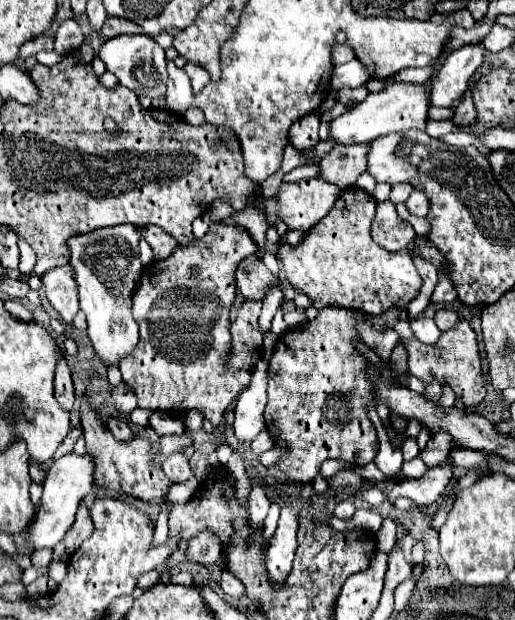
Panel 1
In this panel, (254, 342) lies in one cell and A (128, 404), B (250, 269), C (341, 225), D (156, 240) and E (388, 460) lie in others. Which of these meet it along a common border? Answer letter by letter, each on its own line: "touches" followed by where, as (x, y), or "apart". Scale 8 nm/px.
A: apart
B: touches (252, 300)
C: apart
D: apart
E: apart

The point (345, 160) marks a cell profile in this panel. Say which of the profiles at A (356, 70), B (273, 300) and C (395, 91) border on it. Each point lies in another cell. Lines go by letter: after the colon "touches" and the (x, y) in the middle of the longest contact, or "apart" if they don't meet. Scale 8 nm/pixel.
A: apart
B: apart
C: touches (352, 144)

